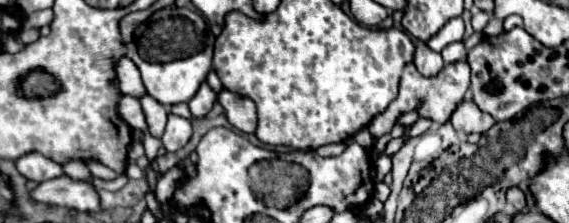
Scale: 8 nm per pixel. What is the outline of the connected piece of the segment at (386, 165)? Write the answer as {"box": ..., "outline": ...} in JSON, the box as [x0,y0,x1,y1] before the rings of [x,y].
{"box":[375,155,391,181],"outline":[[[381,155],[375,161],[375,181],[383,181],[383,177],[391,171],[391,157],[389,155]]]}

